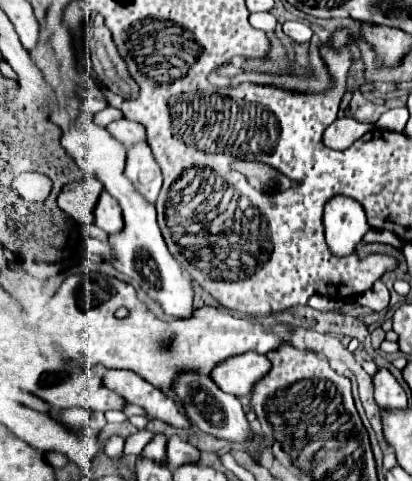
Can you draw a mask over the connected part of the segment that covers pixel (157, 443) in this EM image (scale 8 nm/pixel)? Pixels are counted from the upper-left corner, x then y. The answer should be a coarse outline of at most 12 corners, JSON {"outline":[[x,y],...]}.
{"outline":[[156,432],[142,450],[144,456],[164,460],[166,436]]}

